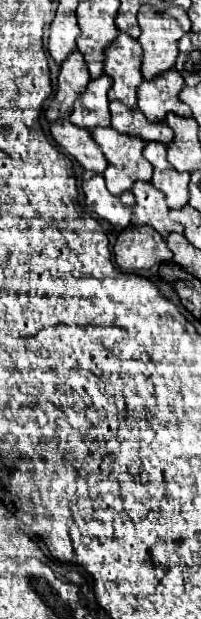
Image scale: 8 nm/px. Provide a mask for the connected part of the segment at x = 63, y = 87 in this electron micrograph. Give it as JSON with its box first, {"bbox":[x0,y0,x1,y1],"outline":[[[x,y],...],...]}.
{"bbox":[46,50,90,122],"outline":[[[74,50],[64,64],[60,66],[58,74],[58,90],[54,96],[54,104],[46,108],[48,122],[54,122],[58,118],[68,118],[72,112],[72,104],[80,92],[84,92],[86,84],[90,82],[88,68],[84,64],[84,56],[80,56],[78,50]]]}

